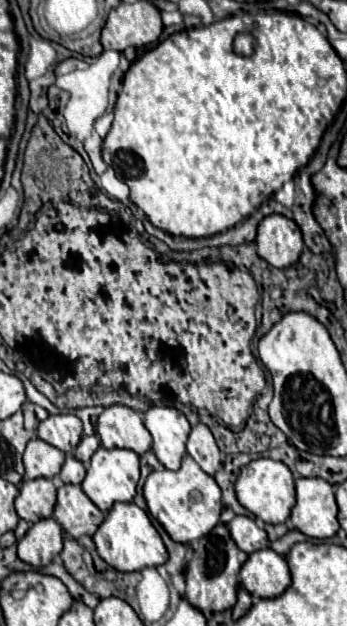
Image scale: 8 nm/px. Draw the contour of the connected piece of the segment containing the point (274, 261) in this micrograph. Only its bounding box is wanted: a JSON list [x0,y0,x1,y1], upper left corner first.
[256,215,306,269]

